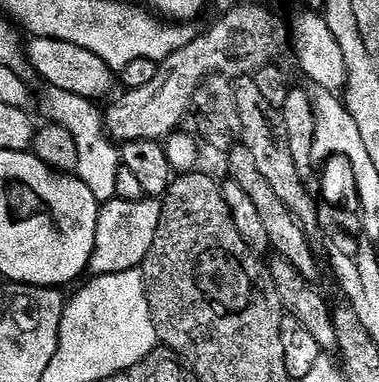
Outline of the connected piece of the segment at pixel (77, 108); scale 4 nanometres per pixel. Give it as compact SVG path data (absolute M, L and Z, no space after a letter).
M47 88L46 113L51 122L62 125L71 132L75 139L76 149L79 151L79 165L77 177L96 195L99 203L105 203L117 198L117 171L123 166L120 149L106 131L106 122L101 108L97 109L95 102L80 95L72 95L68 91Z

